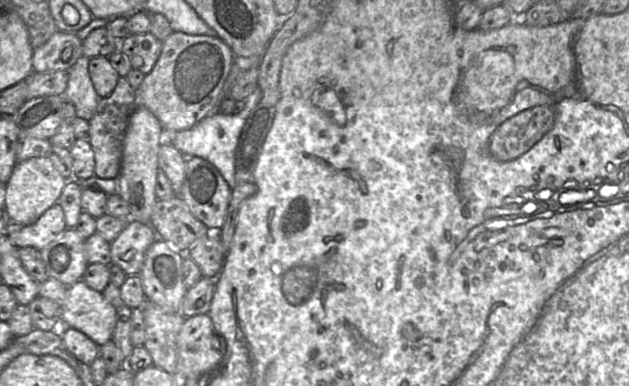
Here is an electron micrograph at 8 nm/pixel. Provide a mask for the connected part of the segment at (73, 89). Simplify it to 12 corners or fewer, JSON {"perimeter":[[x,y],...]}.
{"perimeter":[[81,56],[64,91],[77,117],[89,121],[101,99]]}

